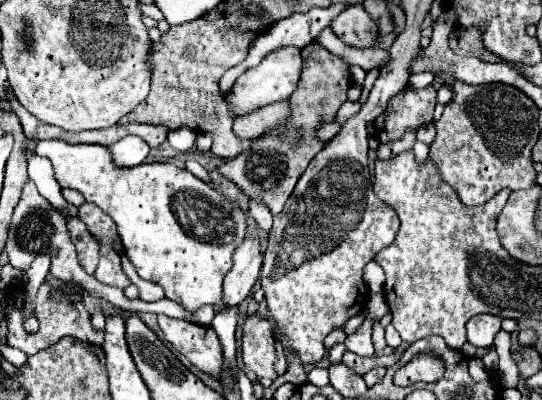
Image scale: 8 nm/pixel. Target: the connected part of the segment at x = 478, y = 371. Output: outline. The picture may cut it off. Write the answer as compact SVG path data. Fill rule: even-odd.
M472 358L472 360L470 360L470 376L472 376L476 382L482 382L482 380L488 378L488 370L486 370L486 366L484 366L482 360L478 360L478 358Z

